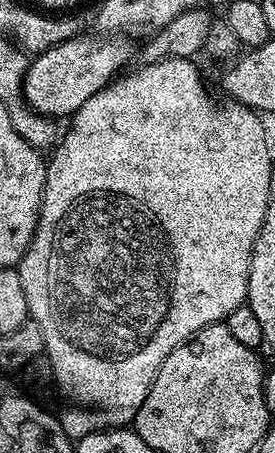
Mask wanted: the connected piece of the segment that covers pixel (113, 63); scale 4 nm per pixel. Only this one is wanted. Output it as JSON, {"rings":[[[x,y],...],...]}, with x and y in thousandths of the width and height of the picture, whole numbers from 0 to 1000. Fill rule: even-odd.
{"rings":[[[298,75],[291,79],[276,79],[265,88],[247,88],[244,93],[229,93],[215,102],[200,102],[196,106],[175,106],[167,115],[153,115],[145,119],[124,121],[116,126],[113,139],[105,143],[102,155],[95,155],[91,166],[84,170],[84,219],[95,230],[105,232],[109,238],[120,241],[124,247],[156,254],[156,256],[185,256],[196,260],[218,260],[218,256],[236,256],[233,260],[262,258],[269,247],[287,243],[287,234],[302,234],[302,225],[316,225],[316,216],[331,216],[353,205],[360,199],[375,199],[404,179],[444,157],[440,148],[451,146],[455,139],[465,137],[469,130],[487,130],[491,124],[491,97],[484,106],[484,97],[476,86],[469,84],[371,84],[364,77],[353,79],[324,79],[327,75]]]}

